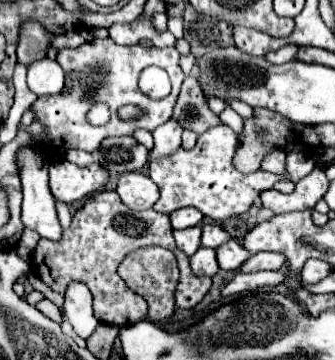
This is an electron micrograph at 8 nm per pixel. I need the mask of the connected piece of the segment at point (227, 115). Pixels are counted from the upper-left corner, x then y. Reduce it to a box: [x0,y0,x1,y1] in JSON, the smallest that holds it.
[219,103,243,135]

